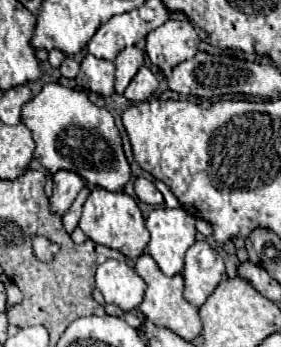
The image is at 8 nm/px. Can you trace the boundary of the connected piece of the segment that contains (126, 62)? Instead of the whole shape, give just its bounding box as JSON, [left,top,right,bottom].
[113,46,143,94]

